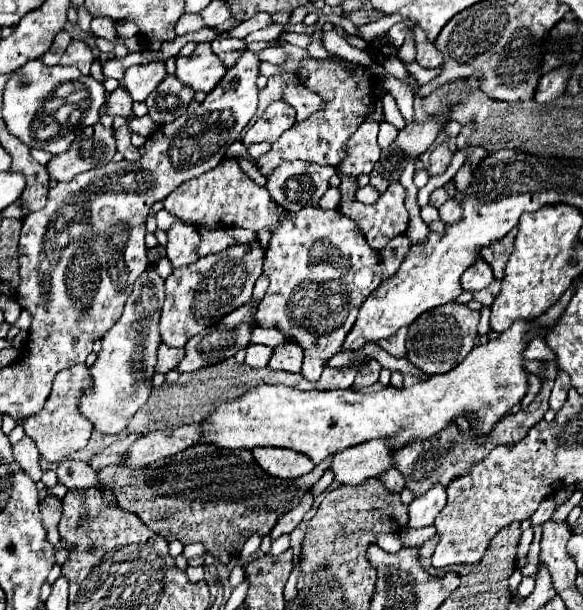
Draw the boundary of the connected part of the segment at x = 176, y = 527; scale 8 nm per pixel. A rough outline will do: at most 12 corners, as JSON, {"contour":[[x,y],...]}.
{"contour":[[200,443],[100,469],[166,541],[236,559],[300,503],[304,477],[268,475],[248,449]]}

